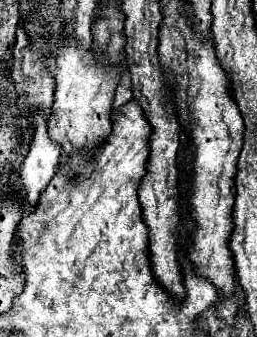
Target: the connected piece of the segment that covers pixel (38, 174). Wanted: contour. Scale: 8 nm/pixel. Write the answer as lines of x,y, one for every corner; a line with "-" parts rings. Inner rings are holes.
38,113
36,115
36,133
32,137
26,159
22,161
22,165
18,169
22,191
26,195
24,199
32,207
36,207
44,187
48,187
52,175
58,171
58,157
60,157
60,145
56,145
48,137
46,121
44,121
42,113

